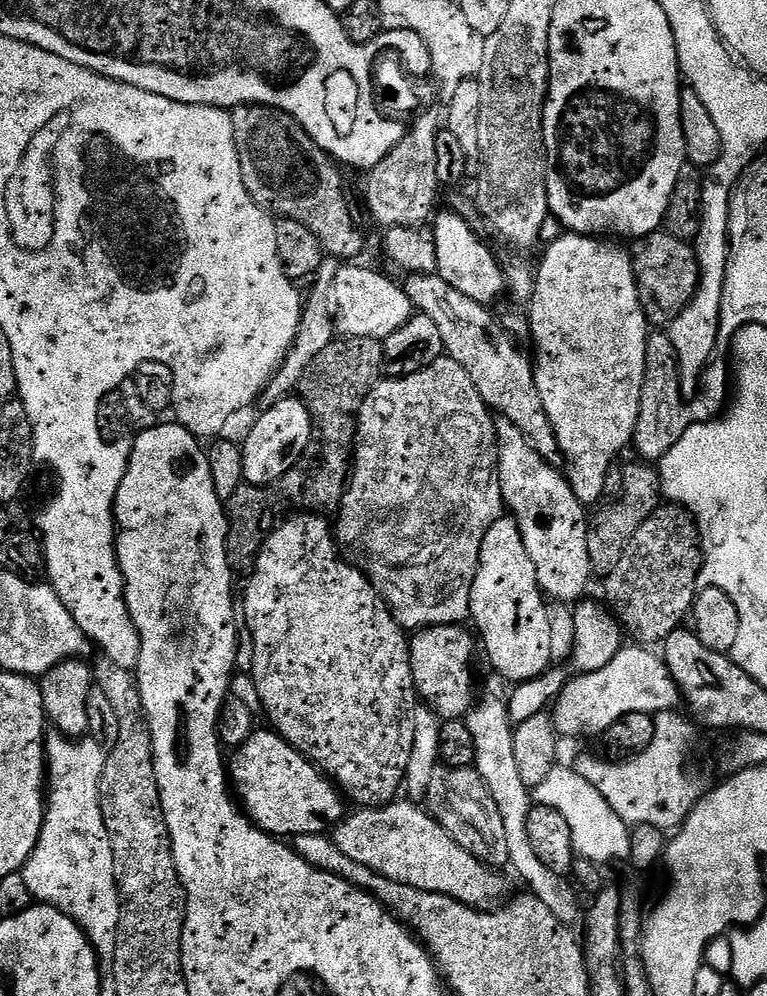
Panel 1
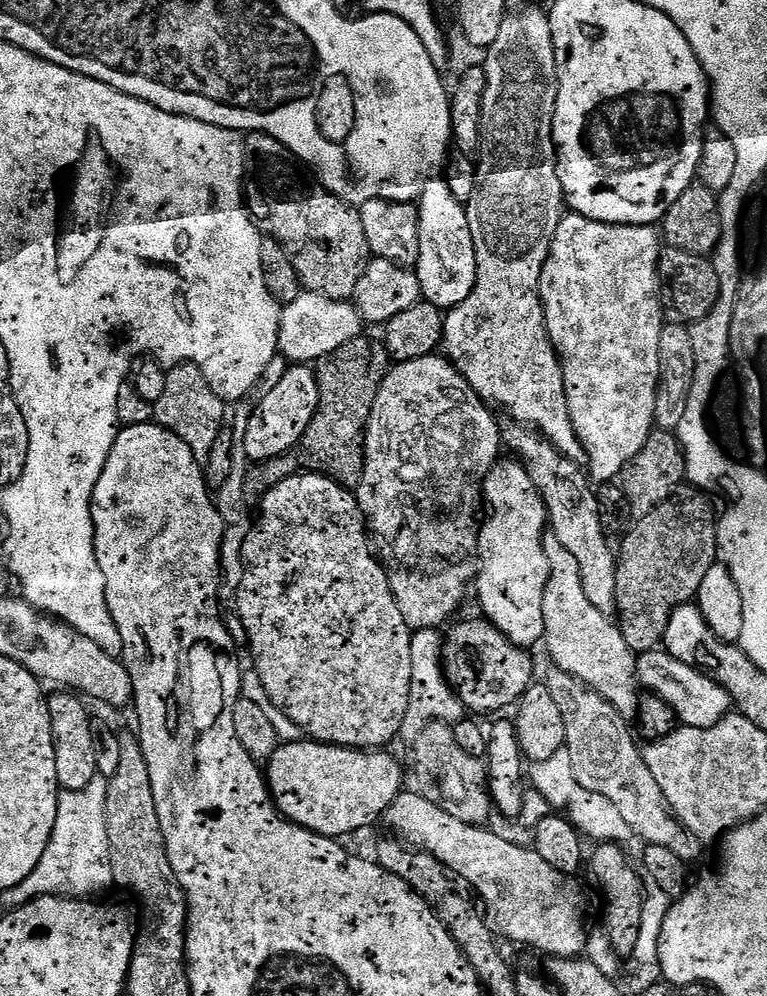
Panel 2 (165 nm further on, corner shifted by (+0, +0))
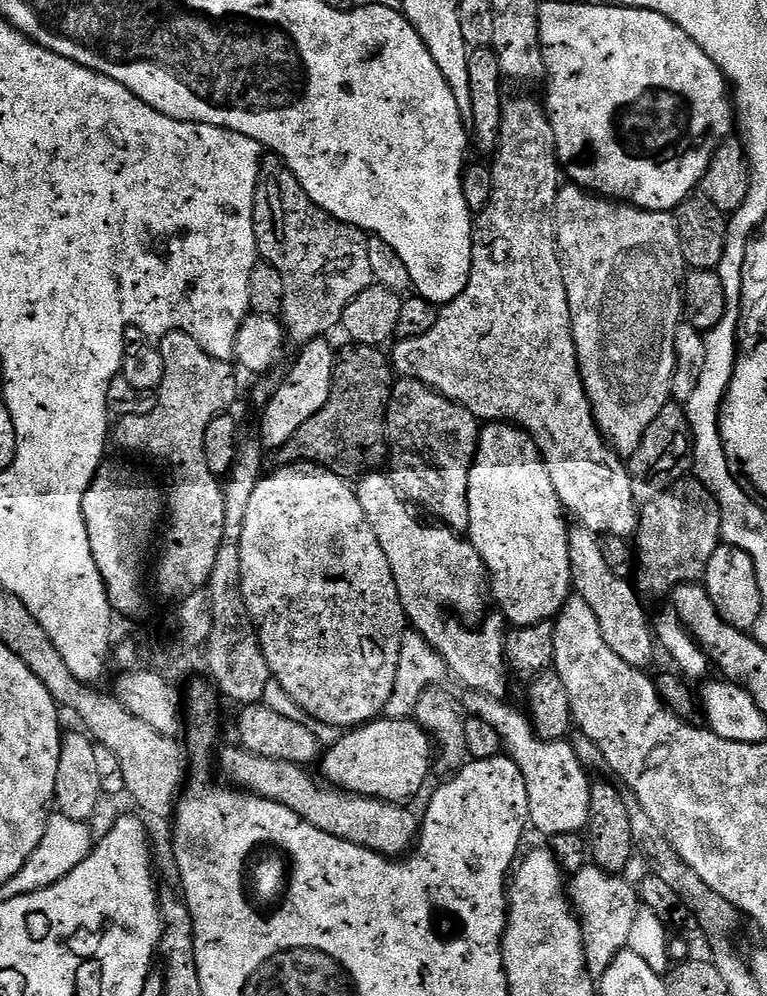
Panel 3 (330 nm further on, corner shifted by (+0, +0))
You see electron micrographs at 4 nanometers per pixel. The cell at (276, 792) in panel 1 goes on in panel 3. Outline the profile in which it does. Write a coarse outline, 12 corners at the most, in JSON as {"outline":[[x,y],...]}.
{"outline":[[377,718],[327,745],[319,775],[404,804],[433,771],[415,719]]}

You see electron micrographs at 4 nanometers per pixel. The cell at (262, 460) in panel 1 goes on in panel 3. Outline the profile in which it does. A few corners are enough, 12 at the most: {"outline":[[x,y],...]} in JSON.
{"outline":[[327,339],[303,345],[258,440],[281,448],[330,398],[338,359]]}

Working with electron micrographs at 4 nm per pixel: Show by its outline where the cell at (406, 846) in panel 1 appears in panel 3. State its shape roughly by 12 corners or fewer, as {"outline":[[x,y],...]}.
{"outline":[[593,862],[568,899],[584,927],[588,972],[599,978],[628,948],[642,909],[623,875]]}

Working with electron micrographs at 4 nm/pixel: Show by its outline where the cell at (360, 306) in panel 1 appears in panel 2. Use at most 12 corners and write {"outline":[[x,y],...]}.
{"outline":[[301,291],[279,355],[308,366],[361,335],[351,303]]}

